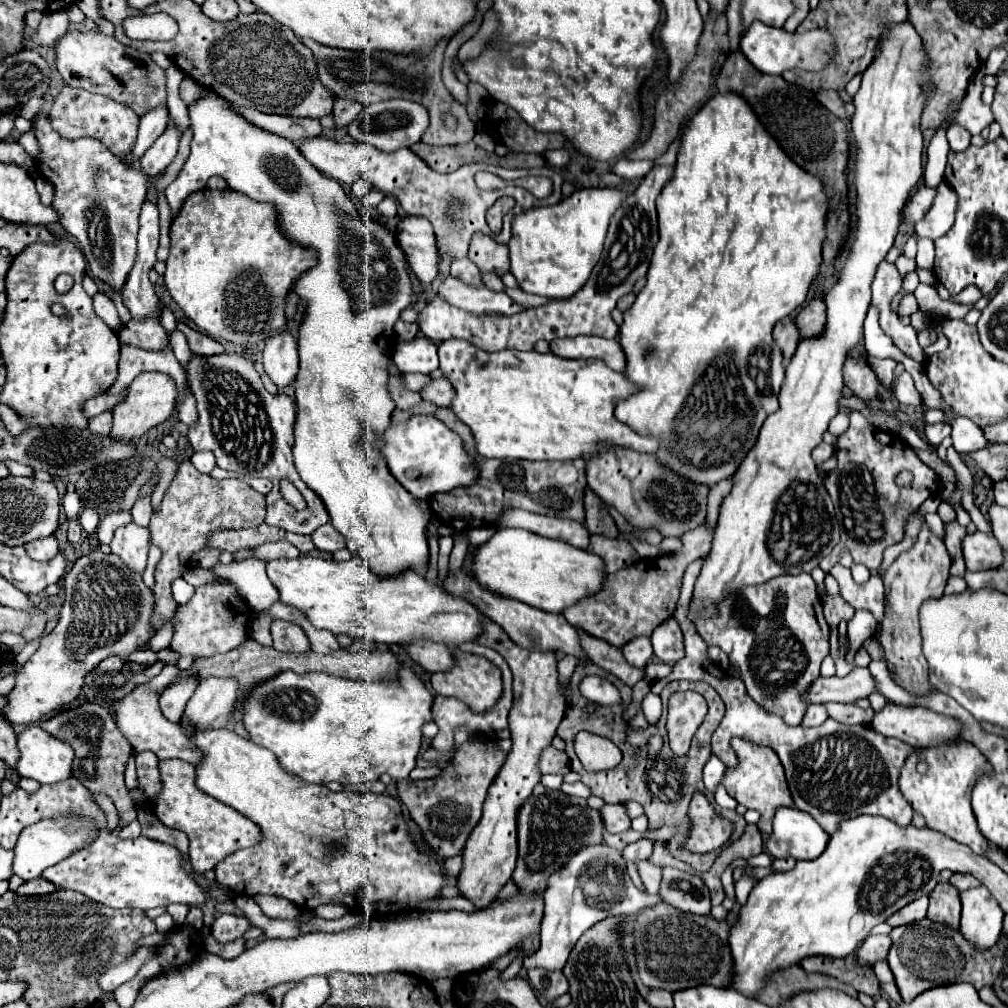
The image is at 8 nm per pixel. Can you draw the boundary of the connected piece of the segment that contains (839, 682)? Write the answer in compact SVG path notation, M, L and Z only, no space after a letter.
M855 667L847 677L819 677L811 691L803 695L807 703L827 703L827 701L839 701L839 703L855 703L855 699L869 697L871 693L877 693L877 683L871 677L868 667Z

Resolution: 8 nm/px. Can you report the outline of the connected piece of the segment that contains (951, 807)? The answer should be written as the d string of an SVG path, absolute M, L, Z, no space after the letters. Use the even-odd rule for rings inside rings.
M949 743L935 749L921 749L905 759L901 767L899 777L899 789L903 797L911 803L913 811L925 817L925 823L929 829L943 833L945 837L969 845L977 855L985 855L989 841L981 835L973 809L971 809L971 789L975 787L979 775L985 775L991 771L991 763L987 757L971 743ZM925 759L929 765L929 771L925 775L919 775L915 765L917 761Z

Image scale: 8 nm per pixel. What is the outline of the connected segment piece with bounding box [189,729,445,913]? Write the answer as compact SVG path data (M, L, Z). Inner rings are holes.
M219 729L219 731L199 731L199 735L189 735L191 741L197 743L197 747L201 747L203 751L203 761L201 765L197 765L197 787L203 789L203 793L215 797L217 801L233 807L235 811L239 811L241 815L249 817L253 823L257 823L263 831L263 841L251 849L243 849L243 851L235 851L233 855L229 855L223 863L219 863L219 867L215 867L215 873L217 873L217 881L227 885L231 891L235 893L243 893L243 895L249 895L249 897L255 897L259 893L267 893L267 895L277 895L277 897L285 897L289 899L291 903L295 903L299 909L309 909L313 911L315 907L319 905L325 905L325 903L341 903L345 907L353 907L357 903L365 903L365 905L374 905L375 909L380 913L386 913L387 909L391 913L405 913L405 911L415 911L417 907L421 907L423 903L427 901L437 901L441 897L441 889L445 887L445 871L443 871L443 863L429 857L429 855L423 855L417 845L413 843L411 839L411 833L409 833L409 827L403 819L403 811L401 811L401 803L391 797L391 795L375 795L375 793L351 793L351 791L339 791L339 793L333 793L329 791L325 785L315 785L315 783L303 783L299 777L287 773L279 761L275 759L275 755L251 741L245 741L241 739L237 733L229 731L229 729Z

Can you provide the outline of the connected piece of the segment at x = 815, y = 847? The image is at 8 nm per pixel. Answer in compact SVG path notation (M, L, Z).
M779 807L773 817L773 833L765 847L773 859L793 857L811 861L825 851L827 843L829 835L811 815L795 807Z

